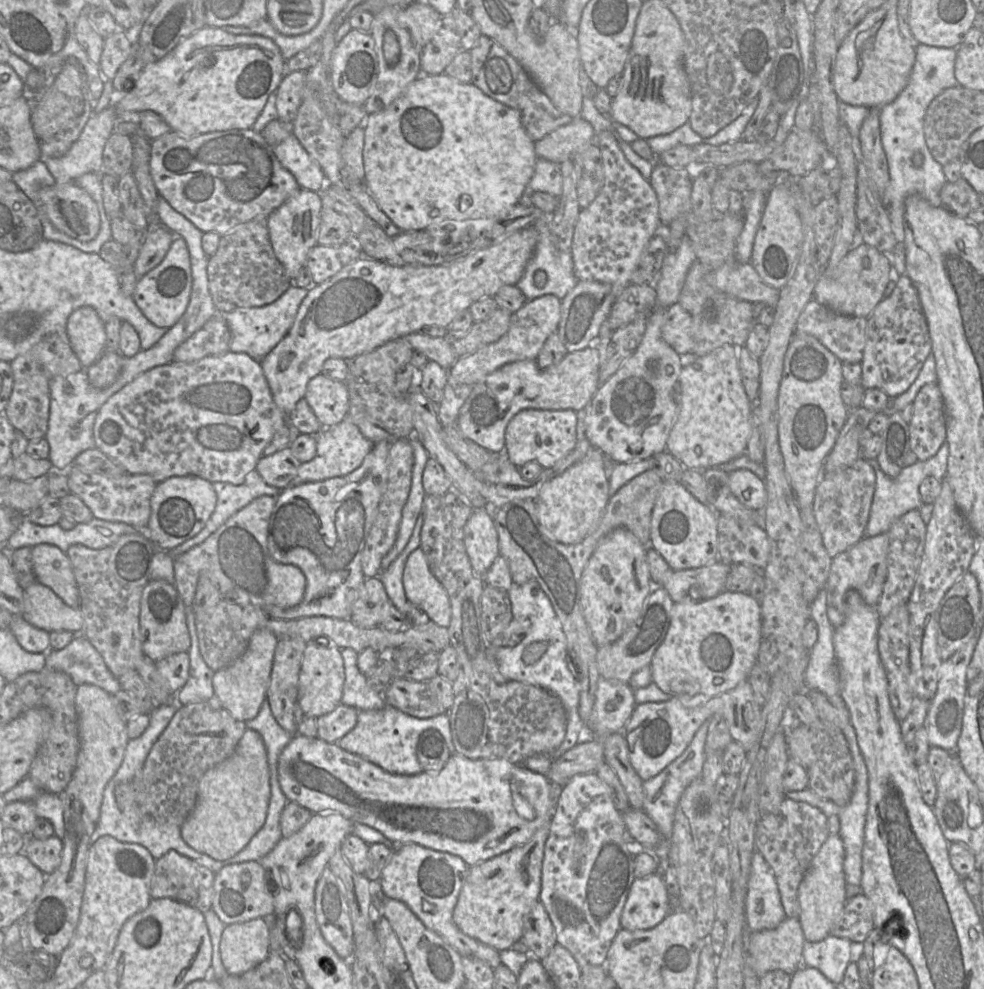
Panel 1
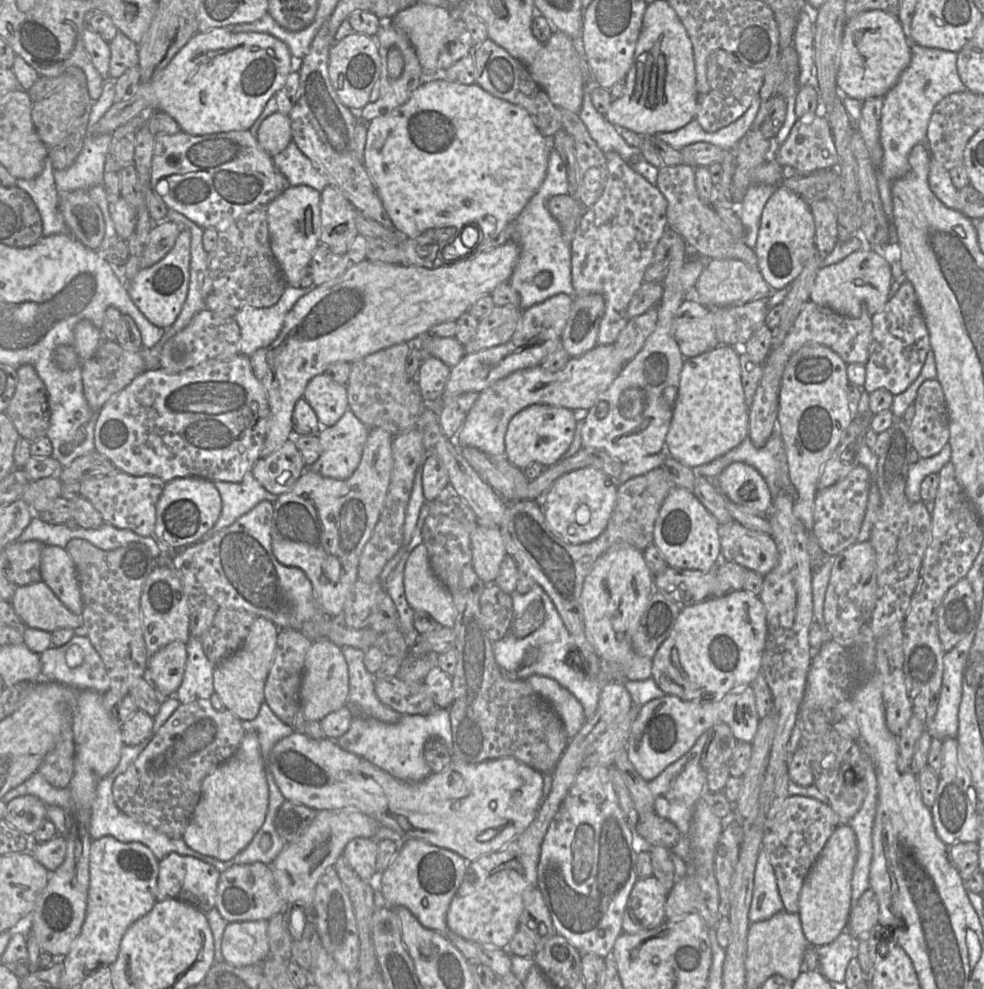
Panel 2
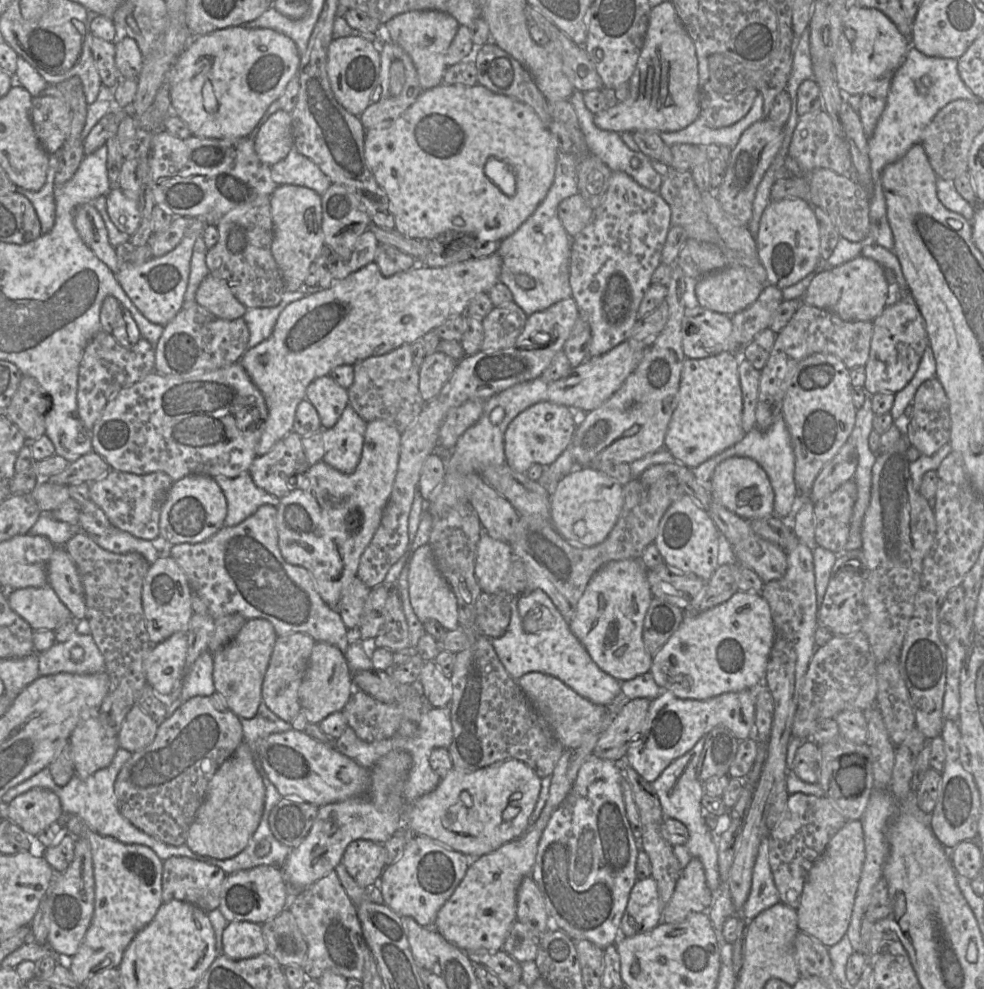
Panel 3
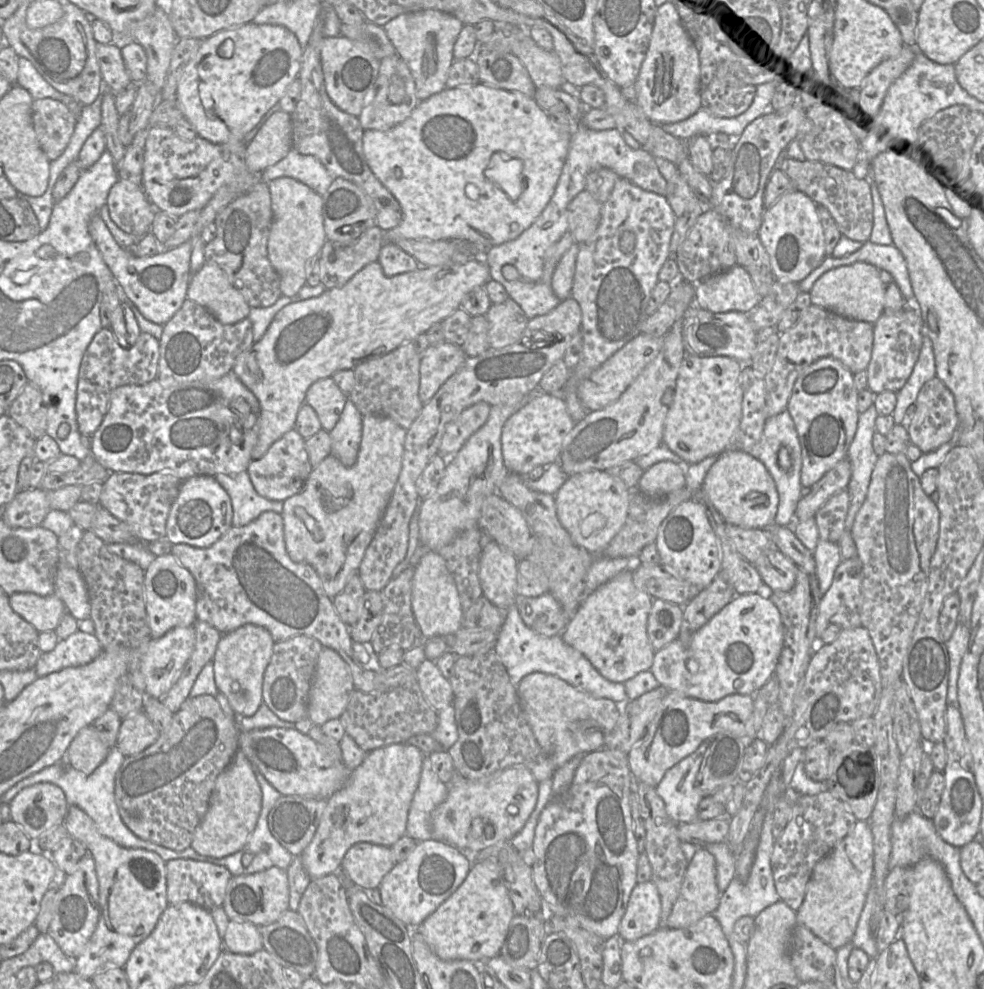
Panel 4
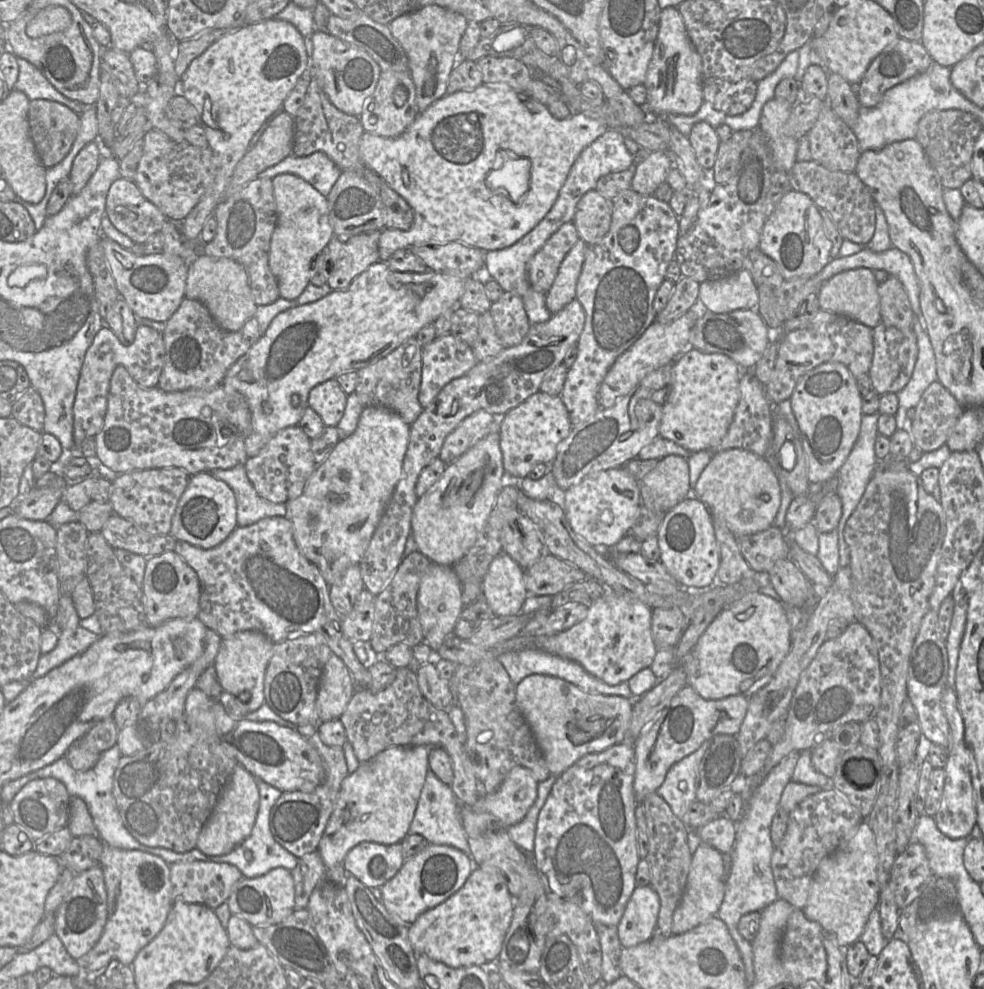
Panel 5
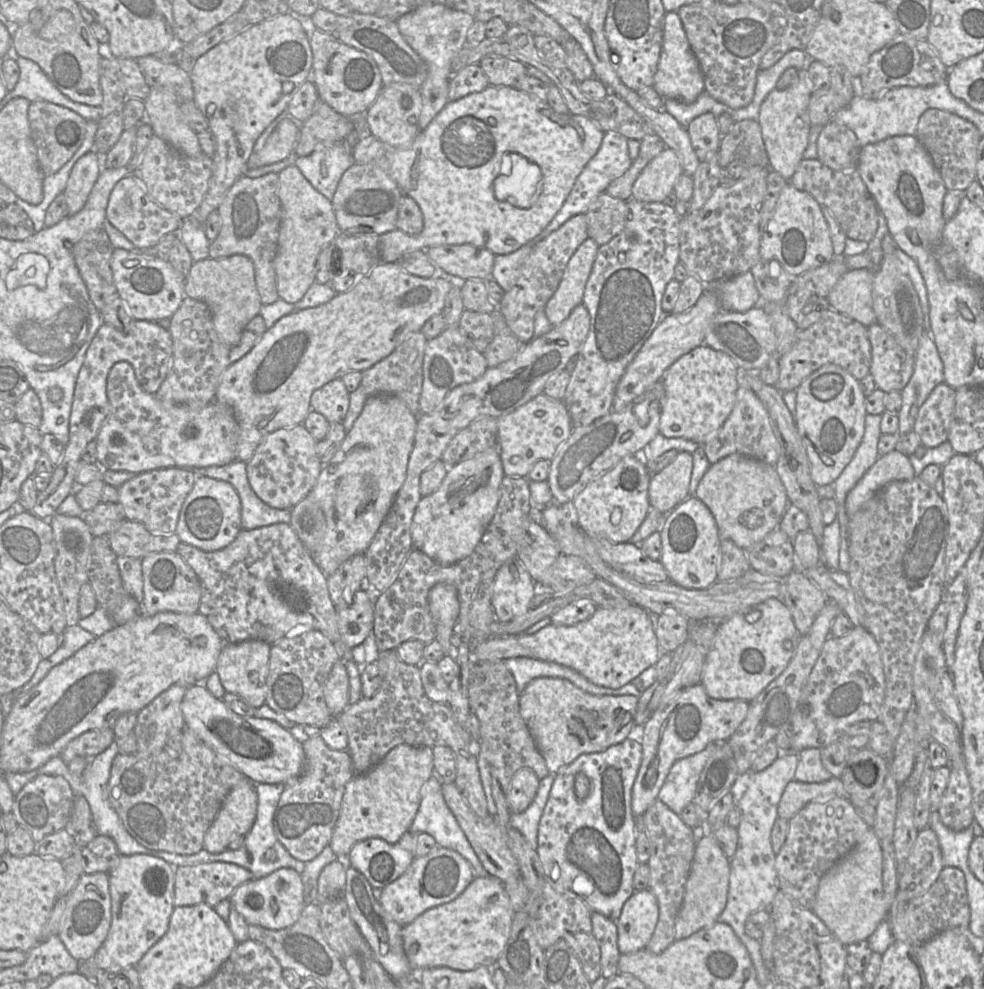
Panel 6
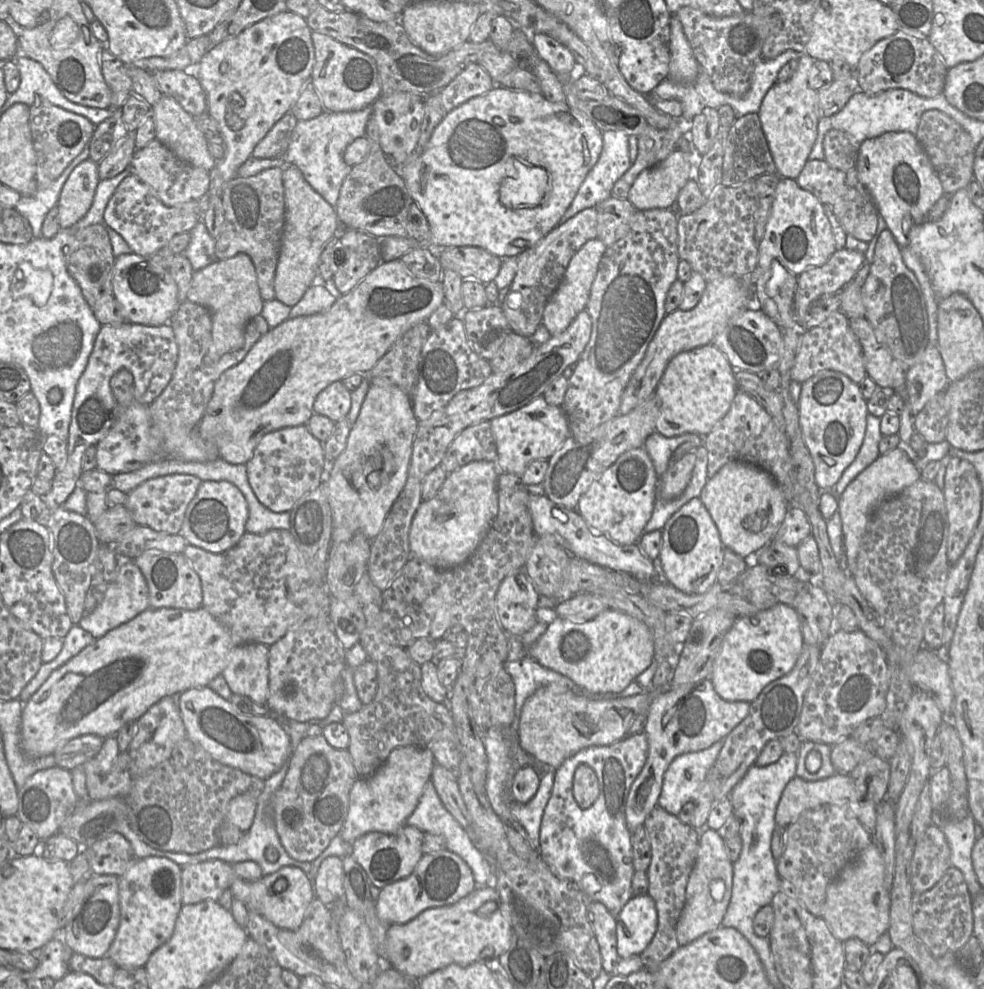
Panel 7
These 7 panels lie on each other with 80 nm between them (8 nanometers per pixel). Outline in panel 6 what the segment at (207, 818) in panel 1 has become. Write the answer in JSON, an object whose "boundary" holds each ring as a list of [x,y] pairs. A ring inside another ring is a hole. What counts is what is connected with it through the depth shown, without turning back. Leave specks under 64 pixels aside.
{"boundary":[[[248,778],[238,782],[224,799],[221,808],[207,830],[203,850],[219,854],[229,844],[251,830],[257,813],[255,784]]]}

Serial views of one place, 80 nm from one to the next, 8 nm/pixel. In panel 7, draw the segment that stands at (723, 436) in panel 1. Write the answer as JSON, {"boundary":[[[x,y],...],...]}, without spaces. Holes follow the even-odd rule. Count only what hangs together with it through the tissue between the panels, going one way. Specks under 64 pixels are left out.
{"boundary":[[[706,344],[674,356],[668,363],[654,395],[658,398],[659,415],[655,430],[665,437],[674,437],[685,433],[706,436],[718,421],[727,413],[737,392],[734,377],[735,369],[726,356],[714,344]]]}

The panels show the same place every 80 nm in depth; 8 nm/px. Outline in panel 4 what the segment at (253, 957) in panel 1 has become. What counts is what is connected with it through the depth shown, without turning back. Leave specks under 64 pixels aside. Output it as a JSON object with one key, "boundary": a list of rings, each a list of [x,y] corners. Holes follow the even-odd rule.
{"boundary":[[[230,920],[223,946],[235,954],[251,955],[263,949],[259,927],[251,922]]]}

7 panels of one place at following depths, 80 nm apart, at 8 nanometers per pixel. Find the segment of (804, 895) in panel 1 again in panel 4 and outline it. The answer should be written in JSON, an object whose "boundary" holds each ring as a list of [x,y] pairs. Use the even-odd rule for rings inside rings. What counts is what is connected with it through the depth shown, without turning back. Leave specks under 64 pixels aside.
{"boundary":[[[857,821],[854,828],[813,868],[805,898],[796,912],[796,922],[834,950],[851,942],[868,891],[874,868],[873,835],[869,821]]]}

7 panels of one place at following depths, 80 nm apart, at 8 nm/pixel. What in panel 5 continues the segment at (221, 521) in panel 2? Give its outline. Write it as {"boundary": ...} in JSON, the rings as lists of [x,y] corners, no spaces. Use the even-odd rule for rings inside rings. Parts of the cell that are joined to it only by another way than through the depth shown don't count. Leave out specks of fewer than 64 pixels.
{"boundary":[[[245,465],[231,469],[216,469],[211,474],[225,482],[233,491],[237,504],[237,524],[249,526],[268,517],[285,517],[286,505],[272,503],[258,495],[245,470]]]}

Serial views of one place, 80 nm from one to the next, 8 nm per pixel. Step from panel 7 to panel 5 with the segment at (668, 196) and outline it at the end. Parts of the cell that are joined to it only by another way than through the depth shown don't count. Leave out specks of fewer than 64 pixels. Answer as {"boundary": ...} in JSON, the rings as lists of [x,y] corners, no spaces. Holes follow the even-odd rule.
{"boundary":[[[668,151],[648,153],[636,165],[631,182],[632,190],[645,196],[653,195],[658,186],[666,182],[667,174],[671,167],[673,167],[673,161]]]}

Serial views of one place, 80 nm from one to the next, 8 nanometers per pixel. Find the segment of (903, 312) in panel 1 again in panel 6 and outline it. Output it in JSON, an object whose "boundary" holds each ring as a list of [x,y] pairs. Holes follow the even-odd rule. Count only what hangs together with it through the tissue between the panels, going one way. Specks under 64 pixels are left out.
{"boundary":[[[871,324],[867,331],[871,344],[869,374],[876,388],[885,393],[900,392],[913,374],[915,355],[908,354],[880,324]]]}

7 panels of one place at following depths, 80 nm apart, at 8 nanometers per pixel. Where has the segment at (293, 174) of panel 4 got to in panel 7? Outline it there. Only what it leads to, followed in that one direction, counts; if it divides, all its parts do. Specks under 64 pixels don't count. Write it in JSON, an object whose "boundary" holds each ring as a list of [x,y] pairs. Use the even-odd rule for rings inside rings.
{"boundary":[[[371,105],[358,111],[323,111],[316,118],[298,121],[290,134],[287,148],[281,155],[270,159],[250,156],[238,169],[237,176],[250,177],[269,168],[295,165],[311,187],[335,208],[342,183],[351,169],[344,162],[343,153],[352,141],[365,136],[366,124],[371,111]]]}

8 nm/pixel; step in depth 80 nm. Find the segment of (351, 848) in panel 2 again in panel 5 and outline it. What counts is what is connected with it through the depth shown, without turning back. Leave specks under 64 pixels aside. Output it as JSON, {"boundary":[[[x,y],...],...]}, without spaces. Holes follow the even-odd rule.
{"boundary":[[[361,842],[348,852],[343,866],[347,875],[356,877],[368,888],[374,888],[382,887],[392,879],[405,861],[401,843]]]}

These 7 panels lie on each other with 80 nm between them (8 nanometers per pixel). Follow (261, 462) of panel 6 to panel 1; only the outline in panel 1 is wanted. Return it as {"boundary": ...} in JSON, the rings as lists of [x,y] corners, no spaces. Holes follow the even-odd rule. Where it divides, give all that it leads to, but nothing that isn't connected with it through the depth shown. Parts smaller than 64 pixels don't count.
{"boundary":[[[287,446],[270,456],[262,456],[255,470],[268,485],[284,490],[292,484],[300,465]]]}

